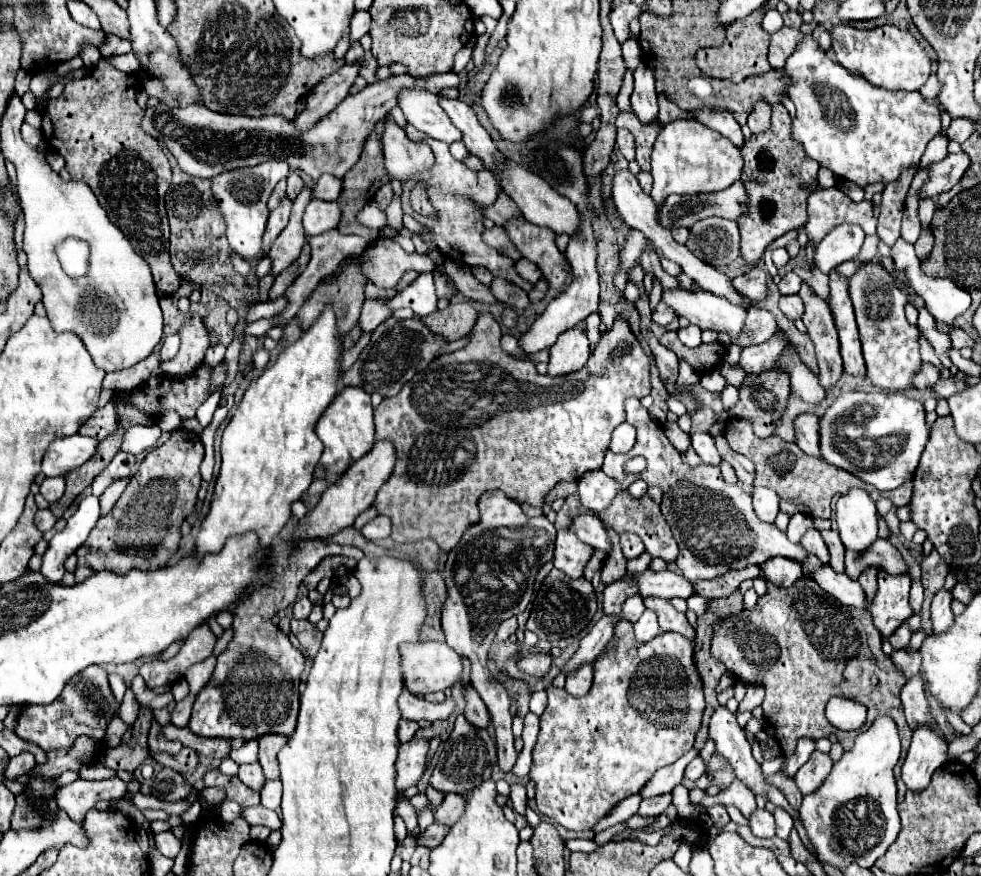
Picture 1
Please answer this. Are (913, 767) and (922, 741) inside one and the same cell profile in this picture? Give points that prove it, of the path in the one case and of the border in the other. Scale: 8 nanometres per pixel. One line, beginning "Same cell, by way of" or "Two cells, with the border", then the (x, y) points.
Same cell, by way of (919, 754)

